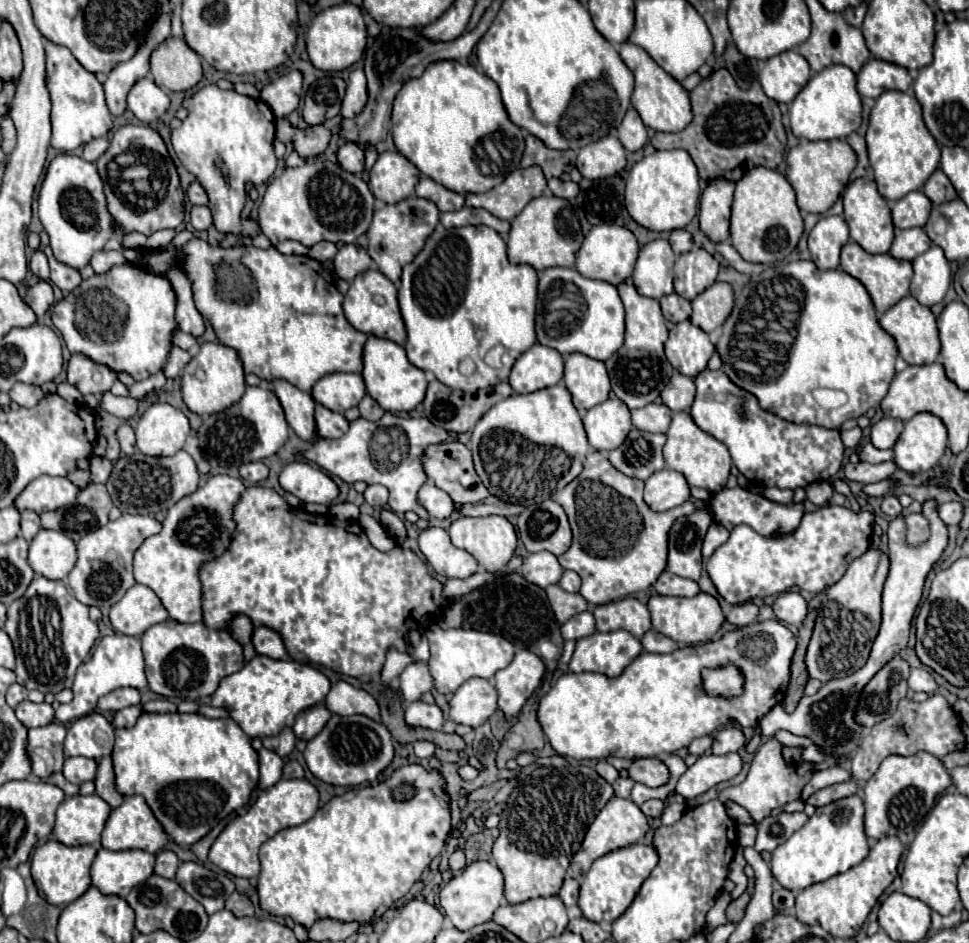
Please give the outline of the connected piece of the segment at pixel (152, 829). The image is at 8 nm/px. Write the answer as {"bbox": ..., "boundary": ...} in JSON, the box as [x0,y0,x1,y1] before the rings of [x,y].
{"bbox":[102,795,168,853],"boundary":[[[142,795],[126,797],[124,803],[112,809],[102,831],[102,847],[110,851],[142,849],[158,853],[168,843],[168,835],[152,815]]]}

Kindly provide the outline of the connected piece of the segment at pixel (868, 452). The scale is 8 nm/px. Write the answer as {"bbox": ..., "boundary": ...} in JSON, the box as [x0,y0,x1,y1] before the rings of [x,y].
{"bbox":[860,443,894,463],"boundary":[[[866,443],[866,445],[862,447],[862,451],[860,451],[860,461],[868,461],[868,463],[882,463],[882,461],[888,461],[888,459],[892,459],[892,457],[894,457],[892,449],[880,451],[880,449],[872,447],[872,443]]]}

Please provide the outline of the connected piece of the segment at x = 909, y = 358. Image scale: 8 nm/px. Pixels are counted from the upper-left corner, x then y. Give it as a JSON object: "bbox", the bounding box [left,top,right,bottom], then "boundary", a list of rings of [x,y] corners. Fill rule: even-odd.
{"bbox":[880,295,940,365],"boundary":[[[906,295],[900,299],[894,307],[890,307],[884,315],[880,315],[880,325],[884,331],[888,331],[896,343],[900,357],[910,363],[910,365],[926,365],[934,363],[940,355],[940,339],[938,339],[938,327],[936,327],[936,317],[934,313],[920,305],[912,295]]]}

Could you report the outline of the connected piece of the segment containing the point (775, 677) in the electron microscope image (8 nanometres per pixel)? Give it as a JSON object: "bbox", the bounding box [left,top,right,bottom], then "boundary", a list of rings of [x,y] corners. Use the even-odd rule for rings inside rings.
{"bbox":[538,619,796,761],"boundary":[[[770,619],[770,621],[756,621],[756,623],[750,623],[748,627],[738,627],[738,629],[734,629],[734,631],[728,631],[728,633],[724,633],[720,639],[716,639],[716,641],[706,641],[706,643],[702,643],[702,645],[692,645],[692,647],[678,647],[676,651],[672,651],[672,653],[666,653],[666,655],[658,655],[658,653],[648,653],[648,651],[642,651],[618,677],[606,677],[606,675],[602,675],[602,673],[566,673],[566,675],[562,675],[554,685],[552,685],[552,689],[540,699],[540,707],[538,707],[538,721],[540,721],[540,725],[542,725],[542,729],[544,729],[544,735],[546,735],[546,739],[550,741],[550,745],[556,749],[556,753],[558,755],[564,755],[564,757],[572,757],[572,759],[576,759],[576,761],[582,761],[582,759],[604,759],[604,757],[624,757],[624,759],[636,759],[636,757],[658,757],[658,755],[662,755],[662,753],[674,753],[674,751],[678,751],[678,749],[682,749],[682,747],[688,747],[688,743],[692,741],[692,739],[696,739],[696,737],[704,737],[704,735],[712,735],[712,733],[716,733],[718,729],[724,729],[726,725],[730,725],[730,721],[734,723],[734,725],[740,725],[740,727],[756,727],[758,725],[758,721],[774,707],[774,705],[778,705],[778,703],[782,703],[782,699],[784,699],[784,695],[786,695],[786,687],[788,687],[788,679],[790,679],[790,659],[792,659],[792,655],[794,655],[794,649],[796,649],[796,637],[792,635],[792,631],[786,627],[786,625],[782,625],[782,623],[778,623],[778,621],[774,621],[774,619]],[[728,663],[732,663],[736,669],[740,669],[740,673],[742,673],[742,677],[744,677],[744,687],[742,687],[742,695],[736,695],[736,697],[722,697],[722,695],[708,695],[706,691],[704,691],[704,687],[702,687],[702,669],[706,667],[706,665],[716,665],[716,669],[718,667],[724,667],[724,665],[728,665]]]}

